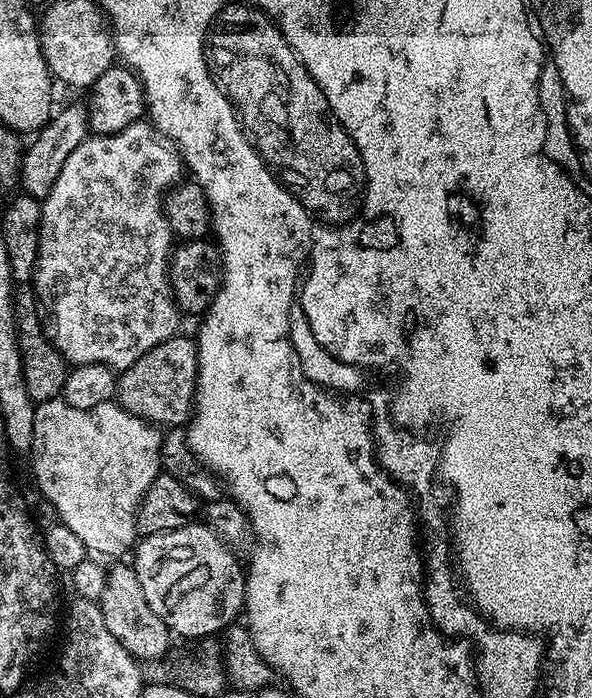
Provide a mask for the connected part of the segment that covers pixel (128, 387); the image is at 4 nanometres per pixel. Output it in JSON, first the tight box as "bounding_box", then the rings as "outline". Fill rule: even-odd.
{"bounding_box":[115,334,198,429],"outline":[[[177,334],[154,346],[154,350],[146,350],[146,354],[142,354],[134,366],[123,369],[116,381],[115,403],[148,424],[165,429],[187,425],[192,419],[196,403],[198,358],[195,339],[191,335],[184,335]]]}

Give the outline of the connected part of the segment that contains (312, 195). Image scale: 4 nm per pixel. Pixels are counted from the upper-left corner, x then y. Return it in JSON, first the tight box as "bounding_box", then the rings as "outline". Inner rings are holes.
{"bounding_box":[204,3,364,225],"outline":[[[229,3],[227,8],[222,8],[220,13],[216,15],[216,19],[212,21],[212,27],[208,30],[206,37],[206,47],[204,57],[208,60],[208,70],[212,73],[216,83],[220,85],[220,89],[224,91],[224,95],[228,97],[228,101],[232,103],[236,110],[239,123],[248,131],[248,136],[252,139],[251,147],[256,153],[262,157],[264,163],[272,169],[272,175],[288,189],[292,195],[297,196],[300,204],[306,211],[312,213],[317,220],[321,222],[335,222],[337,225],[346,224],[356,219],[362,197],[364,195],[364,163],[360,157],[358,146],[350,138],[350,134],[346,134],[346,130],[337,122],[336,116],[332,113],[332,107],[326,102],[326,94],[322,94],[322,90],[318,86],[318,82],[314,82],[314,78],[306,70],[306,66],[300,61],[296,51],[290,46],[290,42],[286,42],[281,25],[277,23],[273,17],[267,12],[260,11],[259,8],[252,7],[251,3],[236,4]]]}

